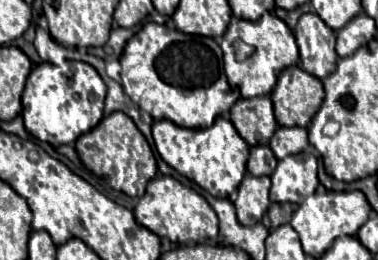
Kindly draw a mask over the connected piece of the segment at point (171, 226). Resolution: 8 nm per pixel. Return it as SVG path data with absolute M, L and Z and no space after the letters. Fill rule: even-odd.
M159 176L147 184L147 192L139 198L133 214L139 226L151 230L159 238L169 238L177 244L185 244L189 240L197 242L203 238L215 238L219 232L217 216L207 204L207 200L199 196L193 188L187 188L179 180L169 176Z

